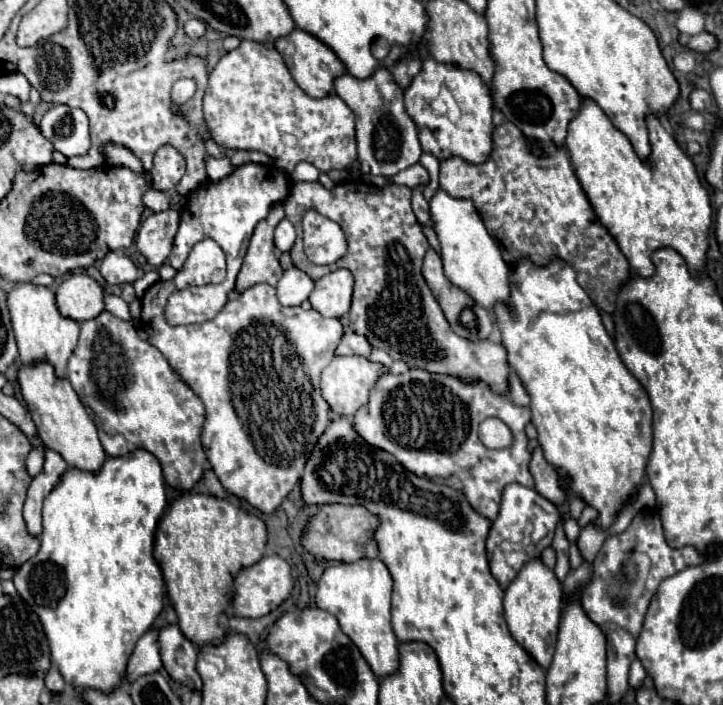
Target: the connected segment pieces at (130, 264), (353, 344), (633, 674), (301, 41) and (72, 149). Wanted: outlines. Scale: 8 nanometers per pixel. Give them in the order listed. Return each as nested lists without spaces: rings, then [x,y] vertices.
[[[108,251],[106,257],[100,261],[100,273],[106,283],[122,285],[122,283],[134,283],[144,275],[144,269],[138,267],[128,255]]]
[[[346,331],[338,349],[336,349],[336,355],[362,355],[362,357],[368,357],[372,351],[372,345],[368,343],[366,337],[362,335],[356,335],[354,331]]]
[[[636,659],[632,661],[632,667],[630,667],[630,687],[640,687],[642,681],[646,677],[646,671],[644,671],[644,665]]]
[[[294,27],[292,33],[280,37],[276,43],[278,53],[284,57],[288,71],[292,73],[294,81],[310,95],[310,97],[326,97],[332,91],[332,81],[336,77],[340,77],[340,73],[344,73],[344,65],[338,59],[336,53],[332,53],[332,49],[328,45],[324,45],[320,39],[316,39],[314,35]]]
[[[56,105],[44,115],[40,129],[52,141],[54,149],[66,157],[80,157],[90,149],[88,117],[82,109]]]

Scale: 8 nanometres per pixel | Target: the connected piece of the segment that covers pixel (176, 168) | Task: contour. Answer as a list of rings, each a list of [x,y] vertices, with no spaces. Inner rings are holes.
[[[164,145],[154,157],[152,187],[168,191],[180,181],[182,175],[184,175],[184,157],[180,157],[180,153],[174,151],[172,147]]]

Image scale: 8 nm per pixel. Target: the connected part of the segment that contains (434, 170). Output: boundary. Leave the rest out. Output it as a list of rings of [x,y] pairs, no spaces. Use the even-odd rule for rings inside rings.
[[[422,153],[422,157],[420,157],[420,161],[418,161],[422,167],[426,167],[426,171],[428,171],[428,175],[430,175],[430,185],[428,185],[428,189],[424,191],[424,197],[428,199],[428,197],[432,197],[432,193],[436,193],[436,189],[440,187],[438,185],[438,159],[432,155],[432,153]]]

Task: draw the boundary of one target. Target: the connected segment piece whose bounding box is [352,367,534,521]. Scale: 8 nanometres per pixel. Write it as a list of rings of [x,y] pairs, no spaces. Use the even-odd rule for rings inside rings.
[[[408,369],[402,375],[384,375],[376,387],[370,393],[370,401],[358,409],[354,415],[352,423],[360,437],[364,437],[370,445],[380,447],[388,453],[392,453],[408,471],[416,473],[418,477],[426,477],[430,481],[444,481],[446,485],[452,485],[454,489],[460,489],[468,503],[484,517],[494,521],[500,513],[500,499],[502,491],[510,483],[522,483],[524,487],[534,487],[534,479],[528,471],[530,463],[530,453],[528,453],[528,437],[524,433],[526,423],[530,421],[530,409],[528,407],[518,407],[514,405],[506,395],[494,393],[484,381],[462,381],[460,377],[454,375],[440,375],[440,373],[430,373],[426,369]],[[486,417],[498,417],[502,419],[512,435],[514,443],[506,449],[486,449],[482,441],[478,439],[478,425]]]

